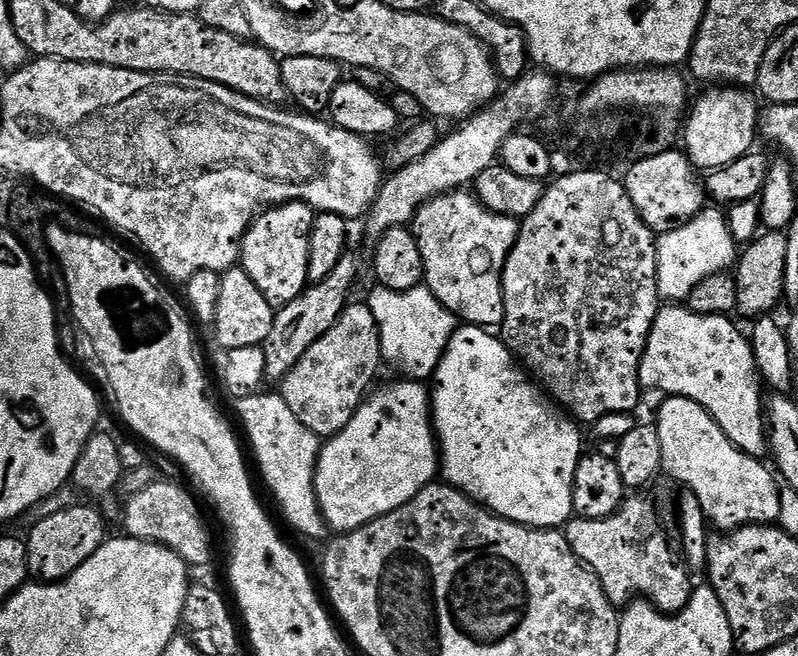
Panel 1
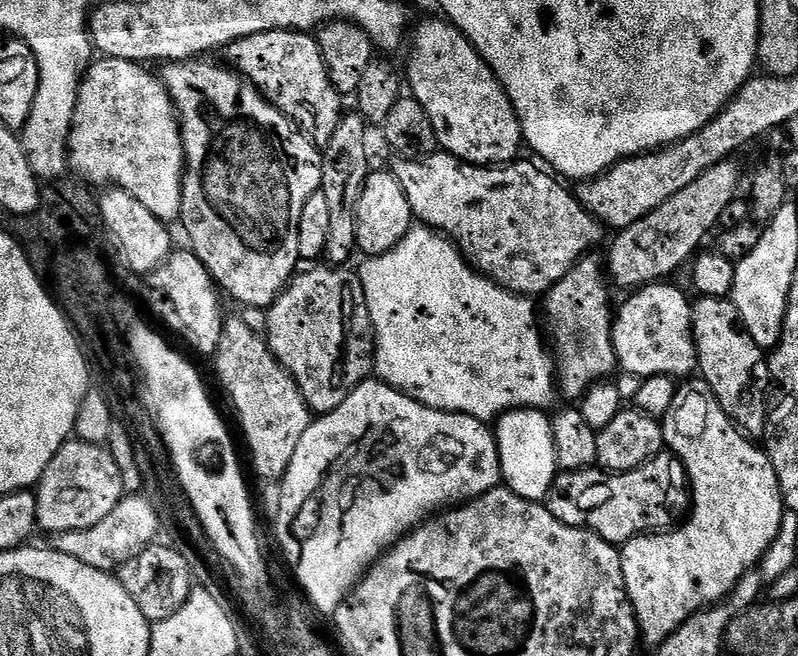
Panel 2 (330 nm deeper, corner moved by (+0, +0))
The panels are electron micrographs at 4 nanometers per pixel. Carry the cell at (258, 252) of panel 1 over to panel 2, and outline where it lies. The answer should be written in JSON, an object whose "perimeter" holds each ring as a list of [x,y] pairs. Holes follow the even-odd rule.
{"perimeter":[[[203,59],[185,60],[183,62],[172,62],[162,72],[164,85],[168,87],[168,93],[172,101],[176,103],[176,111],[180,118],[180,133],[184,139],[184,158],[186,167],[184,169],[184,194],[182,196],[182,210],[180,220],[188,231],[188,240],[191,251],[204,263],[206,270],[210,270],[213,280],[216,281],[221,293],[233,296],[240,304],[248,308],[261,308],[267,310],[272,303],[280,297],[281,292],[288,287],[297,271],[296,264],[301,263],[298,254],[298,221],[302,218],[302,206],[306,206],[306,198],[310,194],[321,191],[324,179],[324,157],[321,149],[317,147],[311,136],[300,131],[287,116],[282,115],[268,99],[255,88],[245,76],[231,67],[220,64],[203,64]]]}

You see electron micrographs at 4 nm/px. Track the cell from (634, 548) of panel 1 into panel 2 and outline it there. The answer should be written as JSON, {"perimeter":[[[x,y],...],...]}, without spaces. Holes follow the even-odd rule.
{"perimeter":[[[661,454],[648,460],[633,472],[615,474],[599,467],[583,468],[581,472],[560,472],[550,486],[546,506],[558,522],[575,528],[586,528],[598,534],[606,542],[623,546],[636,536],[656,534],[673,527],[672,520],[683,521],[690,508],[690,481],[684,471],[684,464],[675,454]]]}

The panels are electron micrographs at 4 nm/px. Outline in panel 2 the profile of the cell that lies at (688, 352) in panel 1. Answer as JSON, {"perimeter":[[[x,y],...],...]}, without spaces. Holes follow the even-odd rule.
{"perimeter":[[[672,282],[648,284],[633,291],[615,313],[612,341],[617,365],[623,371],[641,377],[671,376],[681,378],[697,371],[696,339],[692,333],[692,304]]]}

